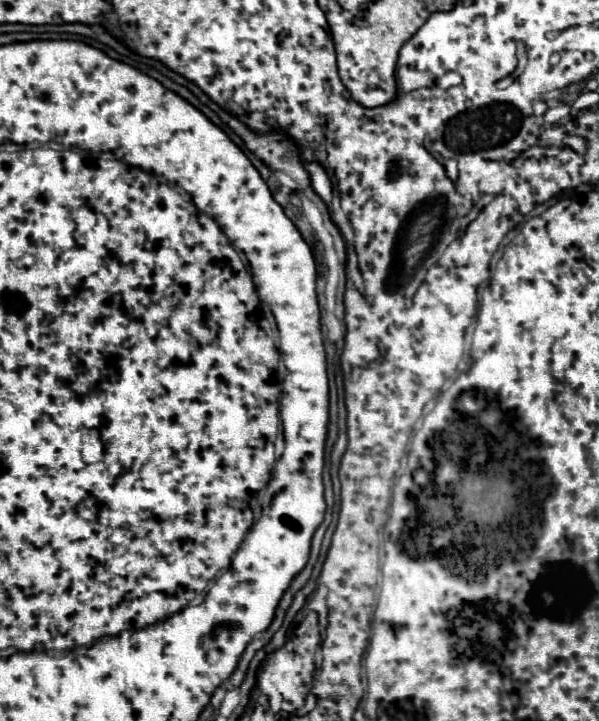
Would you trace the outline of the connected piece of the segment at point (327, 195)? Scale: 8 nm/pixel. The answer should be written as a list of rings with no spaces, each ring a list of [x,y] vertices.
[[[309,162],[309,166],[305,166],[307,172],[311,174],[311,182],[313,182],[313,190],[325,200],[325,204],[331,204],[333,198],[333,182],[331,182],[331,174],[317,162]]]

